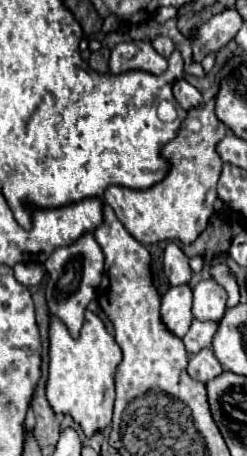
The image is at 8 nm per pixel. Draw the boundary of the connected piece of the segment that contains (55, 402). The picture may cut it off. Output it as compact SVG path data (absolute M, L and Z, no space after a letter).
M86 311L86 321L82 325L80 337L72 339L66 327L52 319L50 321L50 367L48 367L48 383L46 397L50 407L56 413L72 415L72 419L82 427L86 437L106 429L112 425L112 409L114 409L114 373L122 361L122 349L116 343L114 335L106 331L104 321Z

